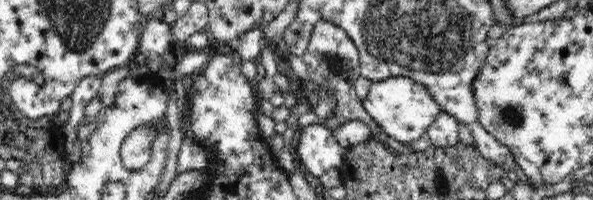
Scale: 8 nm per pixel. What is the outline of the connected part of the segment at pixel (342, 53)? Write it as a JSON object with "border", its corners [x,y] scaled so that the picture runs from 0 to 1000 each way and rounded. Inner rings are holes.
{"border":[[[538,95],[524,165],[518,260],[509,280],[518,325],[524,405],[535,425],[548,430],[563,460],[567,535],[562,560],[582,580],[587,600],[612,600],[616,620],[629,620],[629,585],[612,550],[602,505],[599,410],[607,390],[607,270],[599,215],[589,190],[575,135],[562,125],[548,95]]]}

